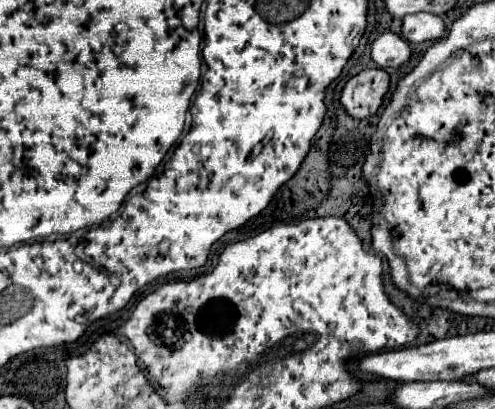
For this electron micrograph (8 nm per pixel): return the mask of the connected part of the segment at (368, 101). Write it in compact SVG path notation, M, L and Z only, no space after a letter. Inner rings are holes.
M363 69L357 77L349 79L343 93L341 105L355 119L365 119L377 113L387 91L389 91L389 73L383 69Z

